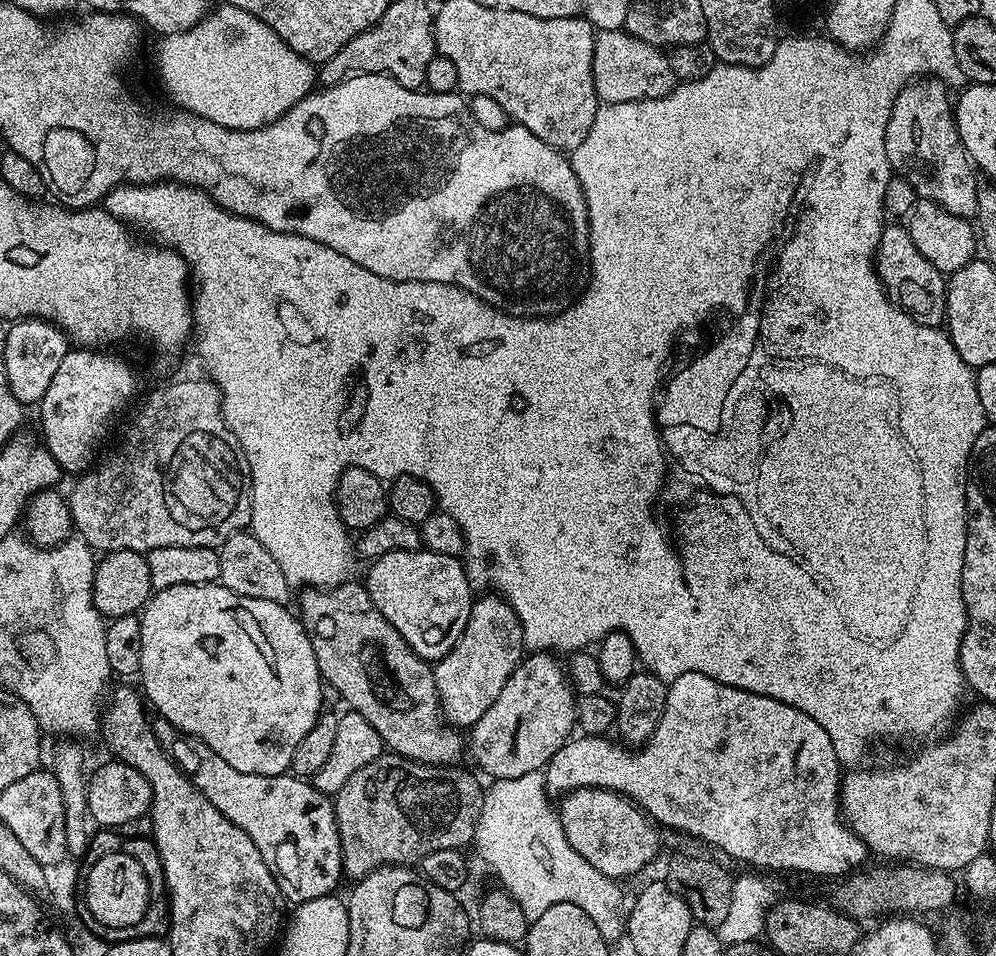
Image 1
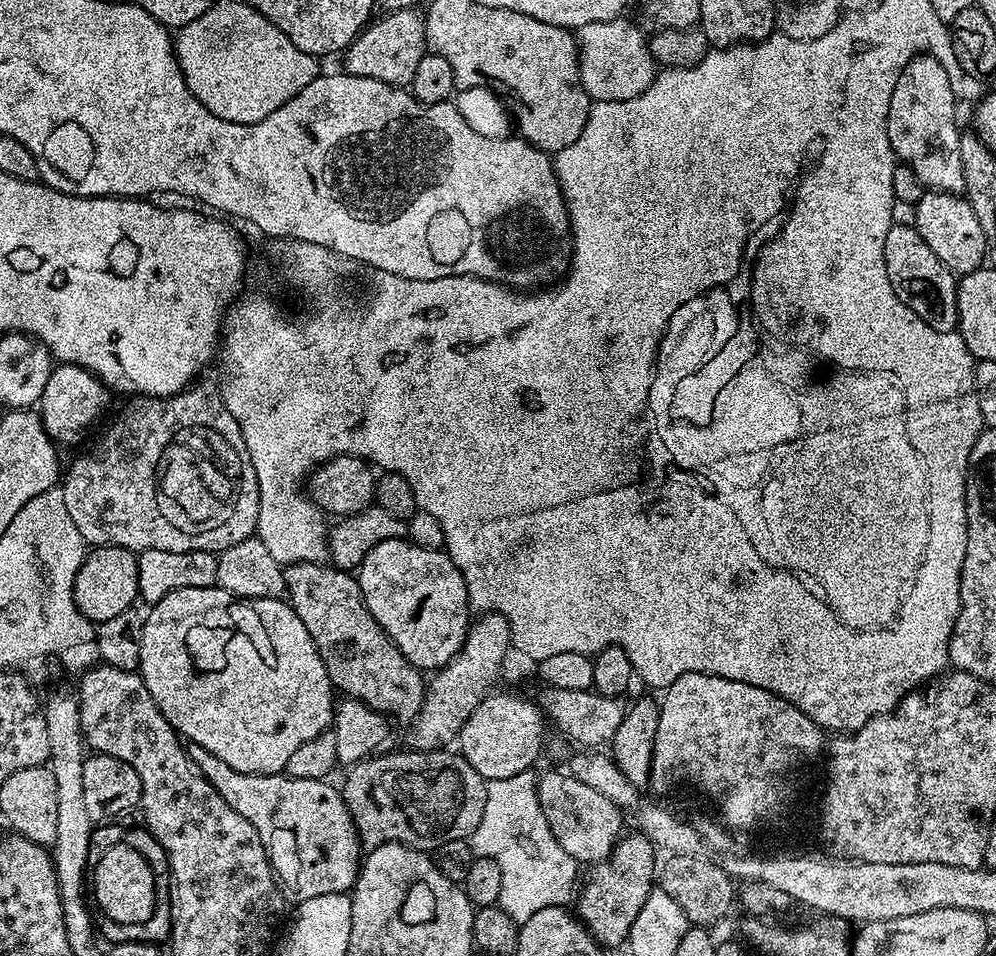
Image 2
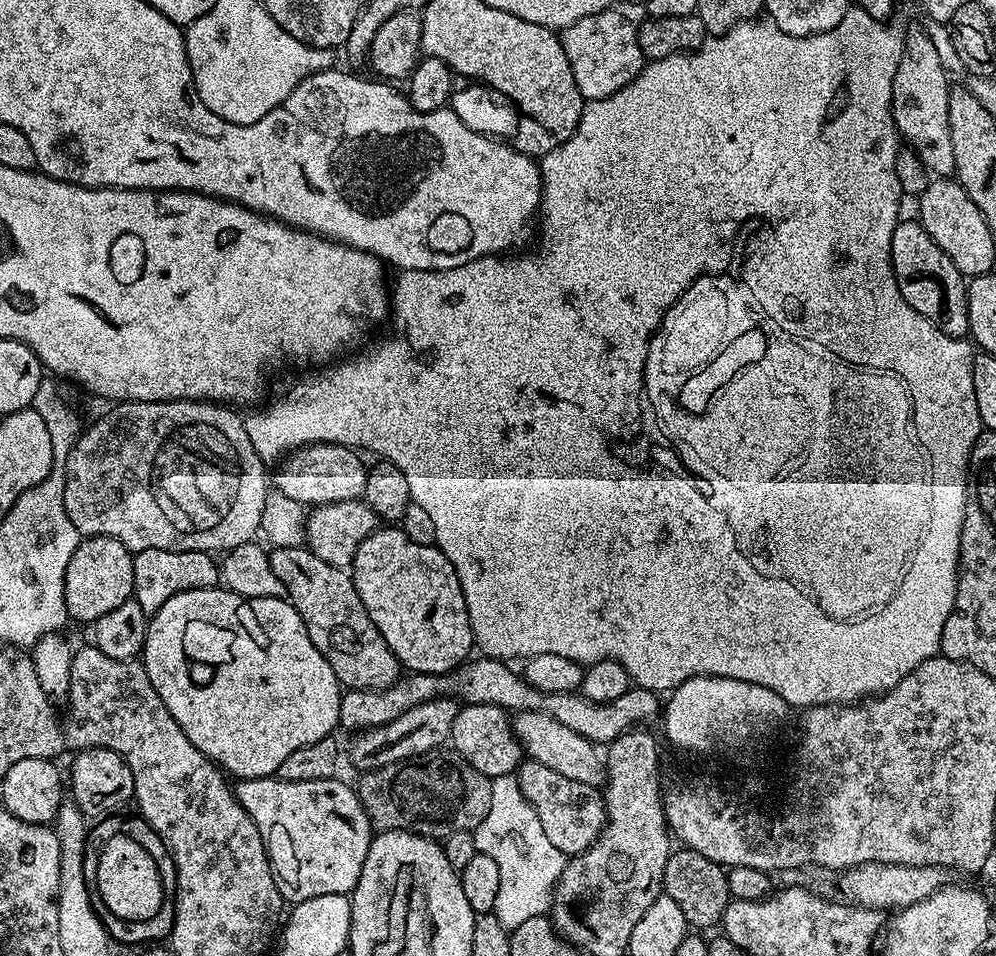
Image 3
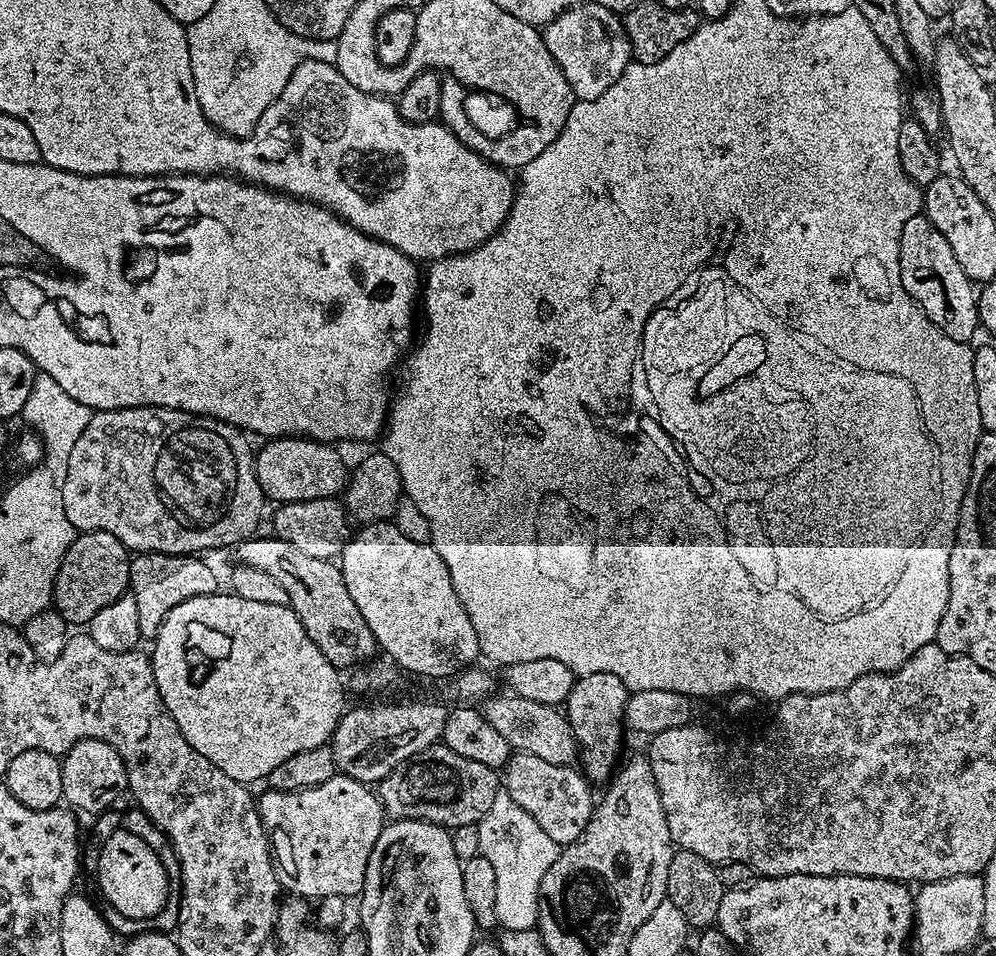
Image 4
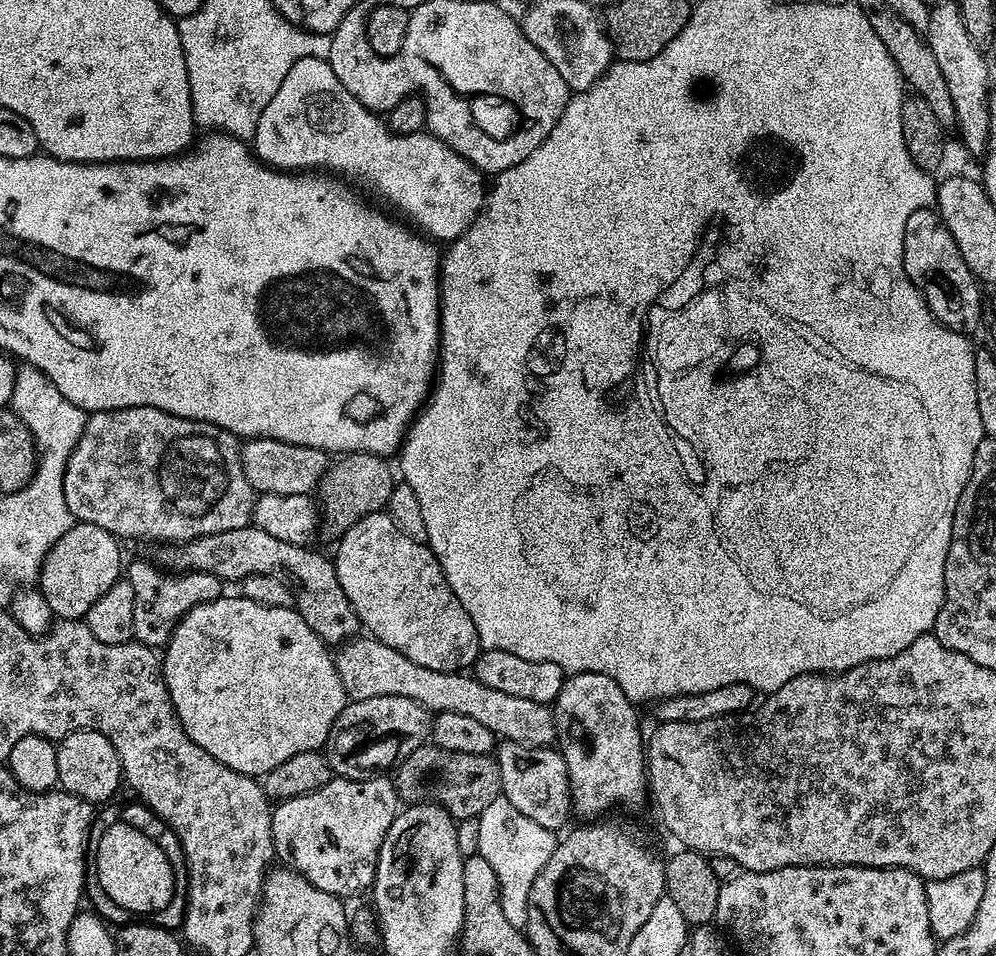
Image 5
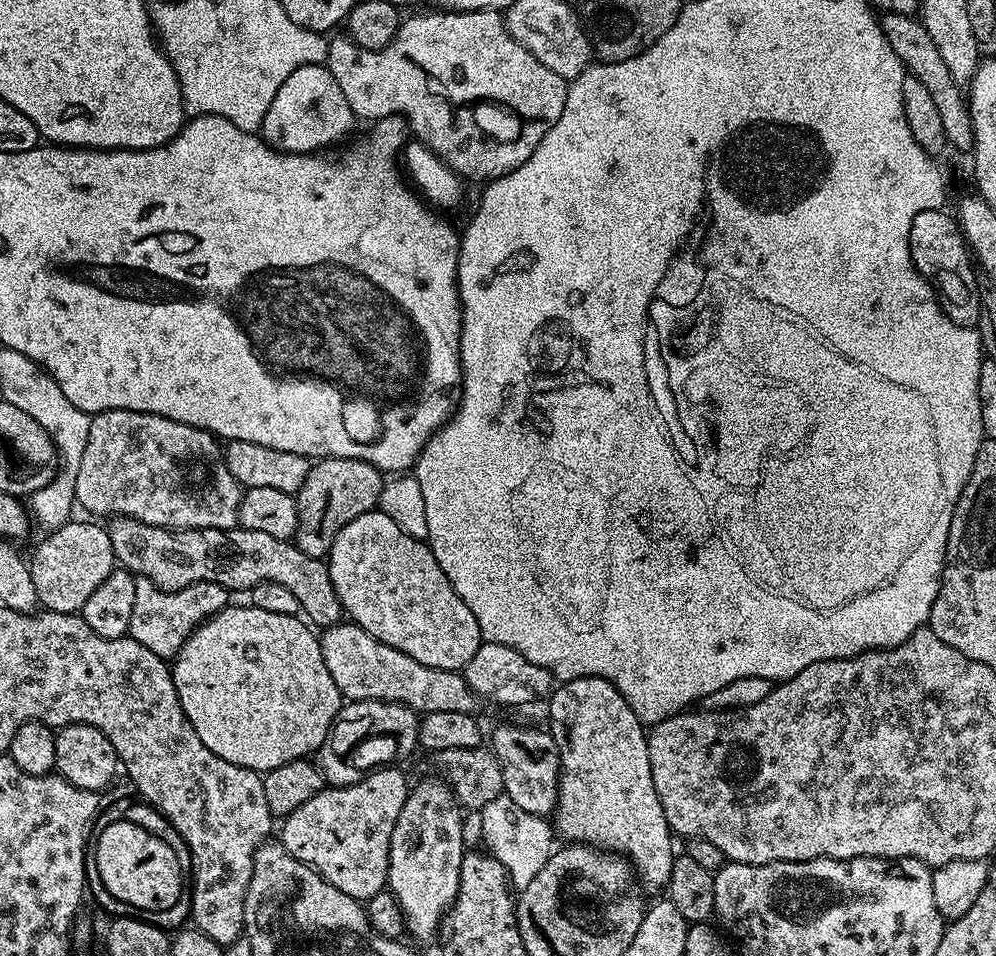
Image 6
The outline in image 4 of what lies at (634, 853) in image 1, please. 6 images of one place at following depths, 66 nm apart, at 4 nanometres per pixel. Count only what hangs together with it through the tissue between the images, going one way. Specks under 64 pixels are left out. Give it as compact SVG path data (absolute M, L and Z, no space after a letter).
M513 751L502 769L502 788L510 794L557 846L572 844L579 838L592 817L594 796L593 785L586 779L583 771L567 764L555 764L537 758L534 754Z

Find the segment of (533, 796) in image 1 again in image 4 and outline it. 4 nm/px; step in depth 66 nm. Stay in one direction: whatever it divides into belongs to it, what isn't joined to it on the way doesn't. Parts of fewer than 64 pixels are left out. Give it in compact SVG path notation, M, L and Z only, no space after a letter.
M501 790L494 798L490 810L477 824L479 855L488 863L490 879L494 882L494 898L490 907L494 920L506 932L536 928L540 915L540 887L542 878L554 866L558 855L558 846L518 802L510 798L510 794Z

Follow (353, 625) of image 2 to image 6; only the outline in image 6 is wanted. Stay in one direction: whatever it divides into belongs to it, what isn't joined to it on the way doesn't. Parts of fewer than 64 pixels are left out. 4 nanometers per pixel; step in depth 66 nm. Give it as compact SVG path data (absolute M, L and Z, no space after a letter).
M129 516L115 517L107 530L117 565L141 580L149 580L155 588L177 592L205 580L218 582L218 586L229 590L251 590L262 582L282 582L282 586L298 598L300 612L313 625L341 623L342 609L338 594L334 594L334 582L330 582L327 563L321 557L302 554L292 540L279 540L271 534L262 534L262 530L246 530L239 526L173 530L150 526Z

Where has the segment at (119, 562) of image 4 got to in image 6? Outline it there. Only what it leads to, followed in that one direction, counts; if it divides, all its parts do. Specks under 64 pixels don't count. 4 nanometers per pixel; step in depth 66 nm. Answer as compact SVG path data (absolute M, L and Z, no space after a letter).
M75 520L51 529L30 555L34 590L40 604L50 612L79 613L86 606L86 598L90 598L117 567L107 527L100 522L87 524L84 520Z

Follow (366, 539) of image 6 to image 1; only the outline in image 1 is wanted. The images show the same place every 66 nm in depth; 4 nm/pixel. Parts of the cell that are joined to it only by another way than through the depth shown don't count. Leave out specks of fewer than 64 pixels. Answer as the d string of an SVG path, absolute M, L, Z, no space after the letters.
M398 550L376 557L367 567L366 587L374 606L406 638L410 650L429 662L450 654L466 630L474 603L474 589L463 563L455 556L427 550Z

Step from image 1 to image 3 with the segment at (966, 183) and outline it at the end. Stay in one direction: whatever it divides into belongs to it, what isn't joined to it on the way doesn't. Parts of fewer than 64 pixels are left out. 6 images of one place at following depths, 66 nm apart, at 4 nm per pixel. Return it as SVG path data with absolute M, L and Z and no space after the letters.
M920 28L907 29L904 37L904 53L898 62L898 70L892 83L892 121L896 127L899 139L907 147L918 154L924 167L936 178L951 177L955 170L953 143L950 142L950 84L948 72L944 69L945 57L934 46L931 35Z

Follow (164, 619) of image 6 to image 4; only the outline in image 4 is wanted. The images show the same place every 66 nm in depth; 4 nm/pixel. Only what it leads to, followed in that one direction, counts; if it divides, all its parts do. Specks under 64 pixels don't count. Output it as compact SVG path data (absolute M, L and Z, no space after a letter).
M137 552L129 559L130 578L128 587L130 595L138 606L138 630L141 637L155 637L162 626L166 614L182 602L199 596L211 596L217 591L216 572L196 554L175 556L161 552Z

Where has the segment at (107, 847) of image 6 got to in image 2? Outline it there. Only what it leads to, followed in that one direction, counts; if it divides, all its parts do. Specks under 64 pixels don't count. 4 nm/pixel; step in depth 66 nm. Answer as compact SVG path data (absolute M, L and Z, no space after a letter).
M112 844L104 851L102 862L98 862L98 866L91 869L90 892L91 895L92 892L96 895L96 904L101 908L99 911L114 922L137 924L146 922L146 918L154 914L156 905L154 874L146 858L142 858L142 854L138 854L138 850L134 850L129 844Z

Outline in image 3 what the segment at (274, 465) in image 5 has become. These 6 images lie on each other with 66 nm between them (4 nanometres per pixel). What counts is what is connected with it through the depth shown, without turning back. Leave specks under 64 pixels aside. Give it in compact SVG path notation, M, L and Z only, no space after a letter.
M305 444L287 453L275 465L276 473L270 476L270 484L286 498L302 506L319 506L336 502L350 502L363 497L368 468L360 461L361 453L341 444Z

